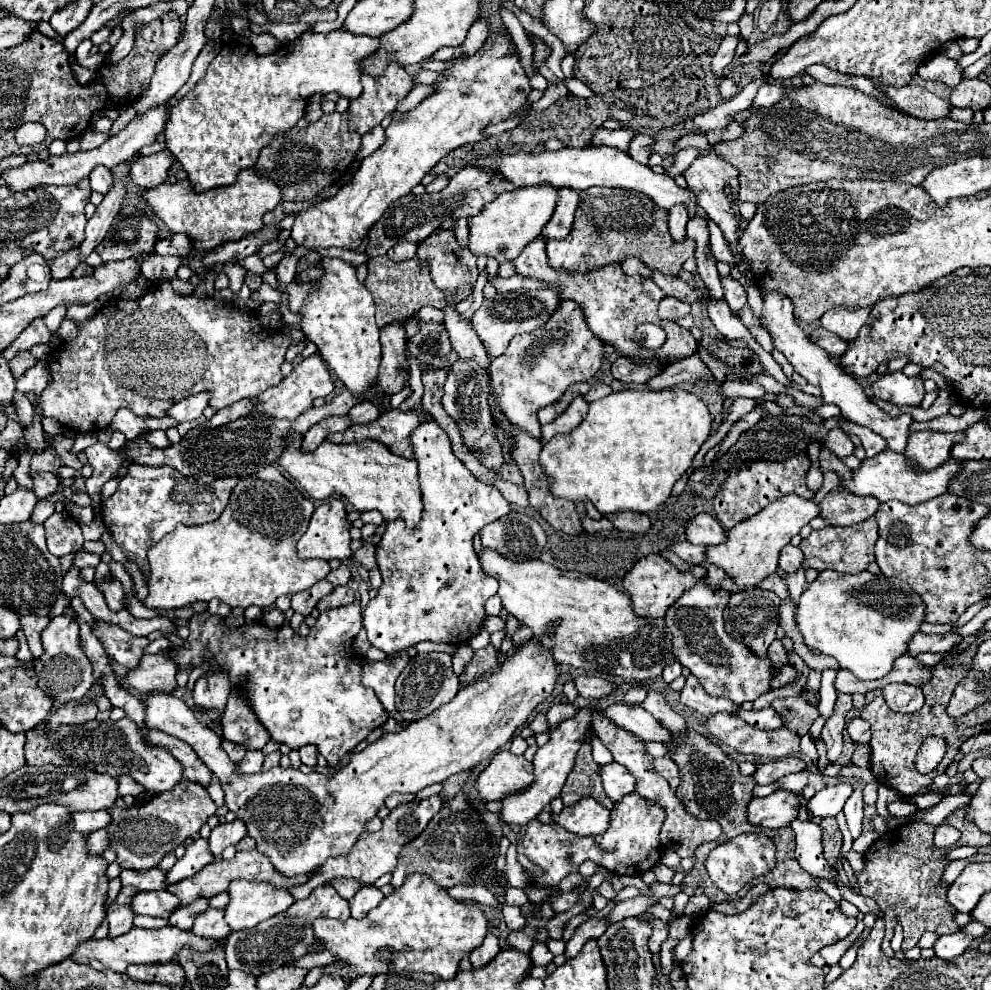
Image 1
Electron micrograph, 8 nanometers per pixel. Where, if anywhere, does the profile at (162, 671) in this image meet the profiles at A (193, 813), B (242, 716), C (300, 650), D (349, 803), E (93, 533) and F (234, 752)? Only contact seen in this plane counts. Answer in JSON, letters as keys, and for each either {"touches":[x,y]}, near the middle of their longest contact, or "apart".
{"A":"apart","B":"apart","C":{"touches":[172,661]},"D":{"touches":[158,692]},"E":"apart","F":"apart"}

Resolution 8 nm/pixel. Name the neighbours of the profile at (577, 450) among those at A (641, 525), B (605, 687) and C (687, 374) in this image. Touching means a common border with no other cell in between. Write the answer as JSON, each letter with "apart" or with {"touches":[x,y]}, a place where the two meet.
{"A":{"touches":[627,510]},"B":"apart","C":{"touches":[663,388]}}

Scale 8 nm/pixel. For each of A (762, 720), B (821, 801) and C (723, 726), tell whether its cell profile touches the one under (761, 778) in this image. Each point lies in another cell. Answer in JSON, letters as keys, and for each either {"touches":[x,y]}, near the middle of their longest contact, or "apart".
{"A":"apart","B":"apart","C":{"touches":[782,757]}}

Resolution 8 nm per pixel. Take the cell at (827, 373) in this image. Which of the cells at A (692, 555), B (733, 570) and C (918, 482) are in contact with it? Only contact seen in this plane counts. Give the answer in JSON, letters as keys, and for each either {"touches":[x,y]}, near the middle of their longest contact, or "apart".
{"A":"apart","B":"apart","C":{"touches":[894,450]}}

